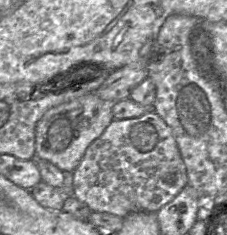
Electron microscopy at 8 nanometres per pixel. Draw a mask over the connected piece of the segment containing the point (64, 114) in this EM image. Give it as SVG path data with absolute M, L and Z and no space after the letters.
M89 93L47 110L36 125L35 158L49 161L63 172L73 172L81 162L88 146L112 122L112 108L115 103L103 100L95 93Z

